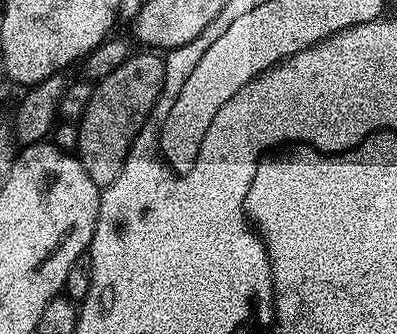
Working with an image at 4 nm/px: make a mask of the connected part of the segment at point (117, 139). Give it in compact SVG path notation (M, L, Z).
M137 51L121 66L116 67L115 71L111 71L109 75L94 84L91 101L77 125L77 148L75 150L76 156L81 158L87 175L91 175L91 183L99 187L115 183L119 171L123 171L123 163L131 151L133 140L137 137L145 120L151 115L151 111L157 106L164 82L165 57L157 51Z

